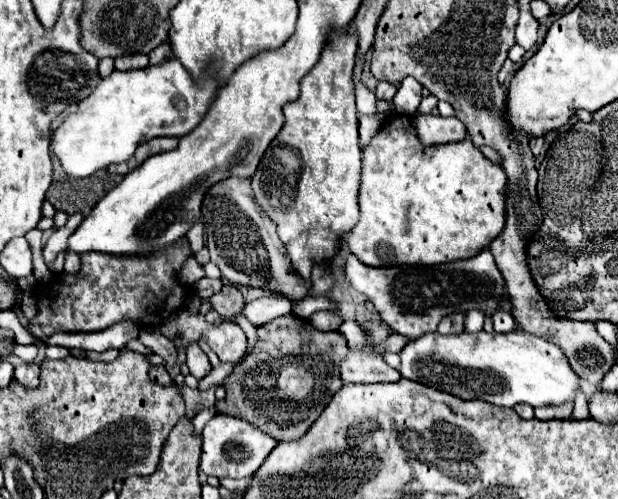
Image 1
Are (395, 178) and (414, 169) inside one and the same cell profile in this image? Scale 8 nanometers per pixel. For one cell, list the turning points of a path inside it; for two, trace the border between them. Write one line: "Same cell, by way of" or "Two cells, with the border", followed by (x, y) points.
Same cell, by way of (403, 175)

